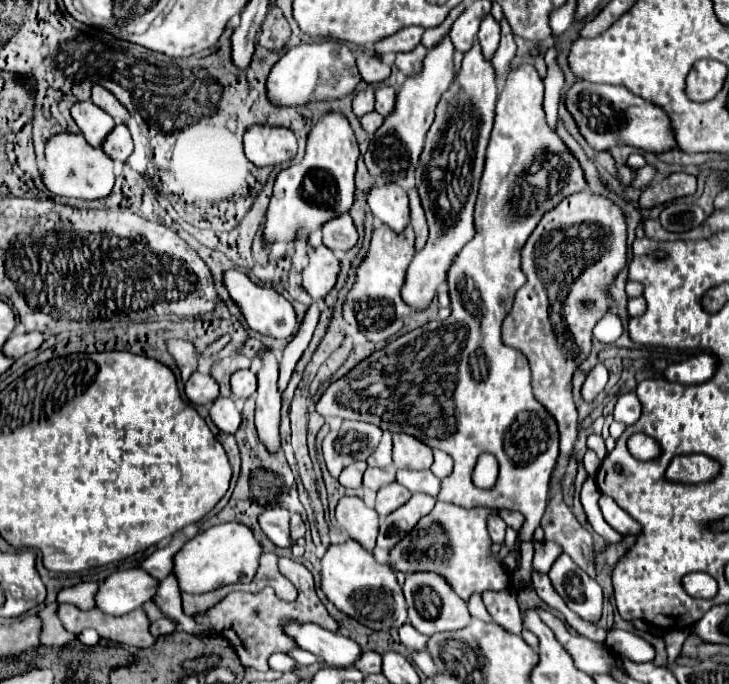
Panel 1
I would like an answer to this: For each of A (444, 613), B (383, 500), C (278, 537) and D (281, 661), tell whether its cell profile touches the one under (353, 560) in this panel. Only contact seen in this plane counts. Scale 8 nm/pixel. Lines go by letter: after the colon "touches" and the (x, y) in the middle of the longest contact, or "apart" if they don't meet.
A: touches (405, 604)
B: apart
C: apart
D: apart

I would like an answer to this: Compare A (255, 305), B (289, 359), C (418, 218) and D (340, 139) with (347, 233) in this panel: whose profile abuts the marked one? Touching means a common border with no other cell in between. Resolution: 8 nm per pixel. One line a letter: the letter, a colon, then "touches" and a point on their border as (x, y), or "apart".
A: apart
B: apart
C: apart
D: touches (333, 218)

